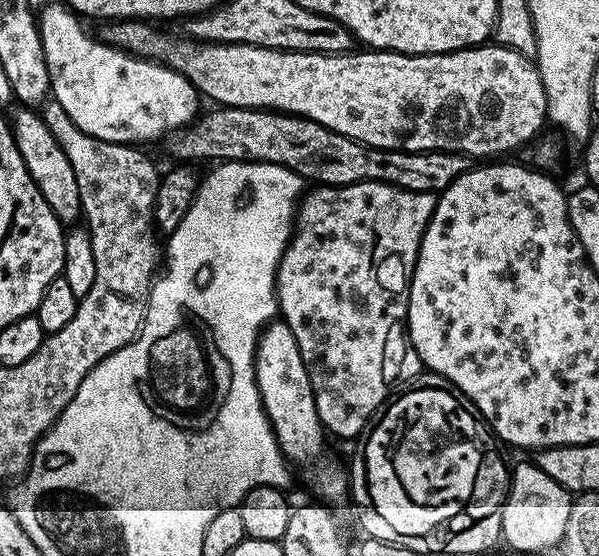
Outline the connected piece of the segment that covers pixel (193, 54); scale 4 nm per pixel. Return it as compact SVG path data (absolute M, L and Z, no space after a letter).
M139 18L109 20L99 31L101 41L157 62L182 74L197 90L222 106L249 106L252 110L271 110L296 114L323 124L348 138L354 138L384 150L458 150L473 160L489 160L492 154L528 147L542 133L547 122L549 101L543 88L541 73L532 57L506 46L482 44L450 54L396 54L393 50L366 49L365 54L304 54L302 50L272 50L251 44L219 44L197 42L188 36L176 38L155 30Z

